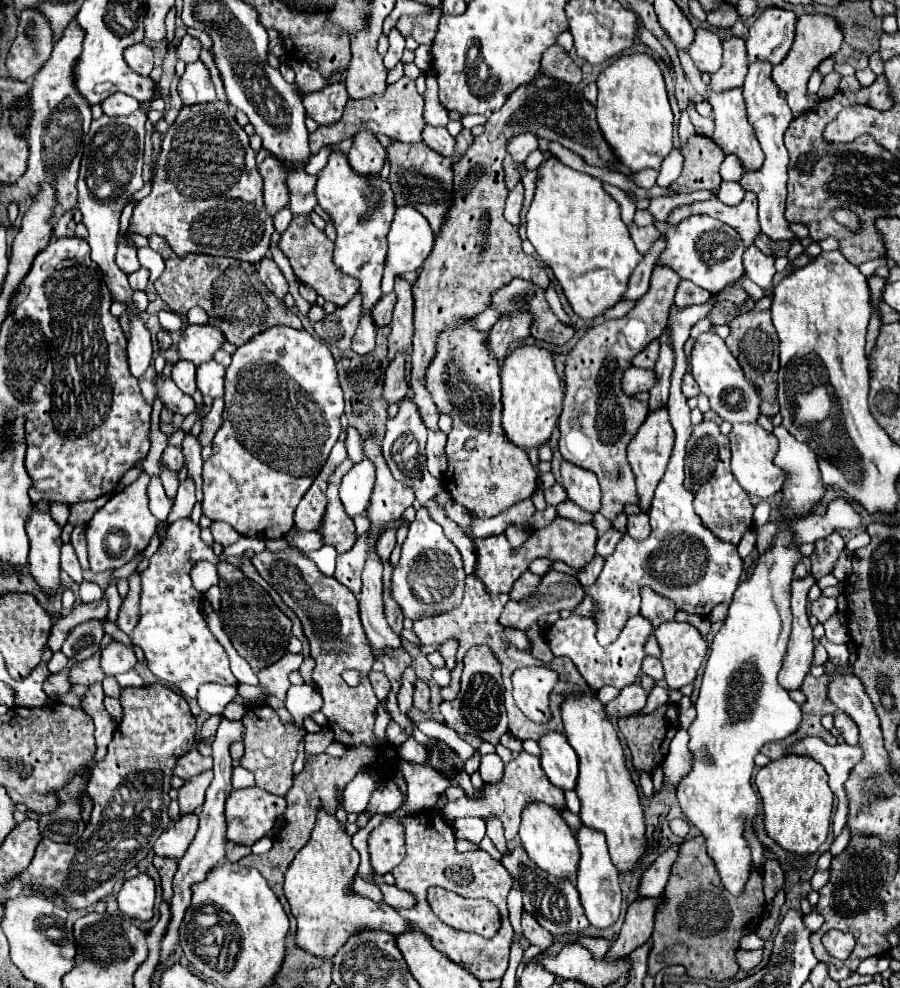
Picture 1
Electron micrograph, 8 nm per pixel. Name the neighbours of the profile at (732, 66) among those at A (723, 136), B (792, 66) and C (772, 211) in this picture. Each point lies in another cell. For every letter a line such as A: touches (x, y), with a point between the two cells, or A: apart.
A: touches (723, 89)
B: apart
C: touches (746, 74)

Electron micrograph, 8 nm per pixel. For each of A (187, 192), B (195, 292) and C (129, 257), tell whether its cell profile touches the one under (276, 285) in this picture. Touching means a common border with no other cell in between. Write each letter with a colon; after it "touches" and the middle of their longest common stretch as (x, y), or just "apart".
A: touches (261, 259)
B: touches (266, 285)
C: apart

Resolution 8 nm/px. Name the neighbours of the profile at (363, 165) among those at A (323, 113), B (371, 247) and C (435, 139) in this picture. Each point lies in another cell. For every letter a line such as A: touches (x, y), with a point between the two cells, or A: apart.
A: apart
B: touches (357, 171)
C: apart

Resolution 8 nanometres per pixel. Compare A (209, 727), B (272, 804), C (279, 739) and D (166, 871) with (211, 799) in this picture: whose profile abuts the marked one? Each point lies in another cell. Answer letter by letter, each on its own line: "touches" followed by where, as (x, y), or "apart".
A: touches (217, 729)
B: touches (226, 818)
C: touches (244, 729)
D: touches (173, 879)

